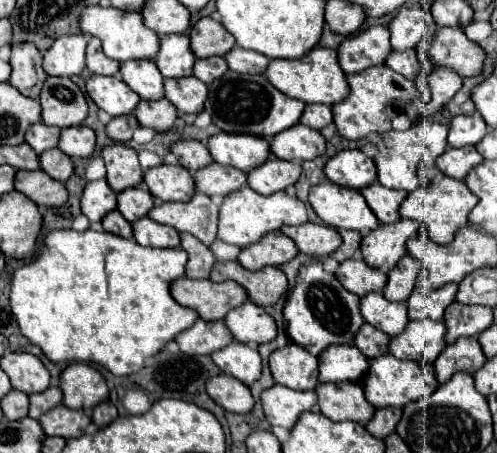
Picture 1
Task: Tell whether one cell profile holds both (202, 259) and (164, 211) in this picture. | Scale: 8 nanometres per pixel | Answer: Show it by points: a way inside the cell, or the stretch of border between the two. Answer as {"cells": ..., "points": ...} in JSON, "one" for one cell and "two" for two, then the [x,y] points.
{"cells":"two","points":[[179,233],[189,233],[190,235],[196,237],[196,239],[202,241],[204,245],[209,246]]}

